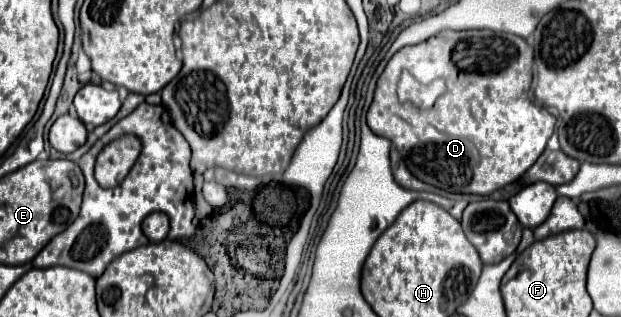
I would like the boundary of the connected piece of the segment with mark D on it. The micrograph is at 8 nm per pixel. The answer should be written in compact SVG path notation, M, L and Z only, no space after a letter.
M440 32L390 58L378 78L366 122L374 134L388 138L398 148L418 180L446 192L488 196L520 180L554 132L556 118L528 98L532 62L534 50L514 34Z

